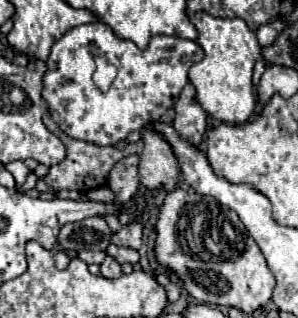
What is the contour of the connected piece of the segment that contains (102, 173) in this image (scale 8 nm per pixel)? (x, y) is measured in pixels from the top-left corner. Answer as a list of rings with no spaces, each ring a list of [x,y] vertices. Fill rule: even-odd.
[[[49,112],[43,116],[43,124],[45,124],[51,132],[55,132],[55,134],[65,142],[65,146],[67,146],[67,156],[65,156],[65,160],[59,162],[57,166],[51,166],[51,168],[49,168],[49,174],[43,176],[43,180],[45,180],[45,184],[47,184],[49,188],[65,188],[65,190],[77,190],[77,192],[87,194],[89,190],[107,184],[107,178],[109,178],[111,168],[113,168],[119,160],[123,160],[125,156],[131,156],[131,154],[141,154],[141,150],[143,150],[143,142],[141,142],[141,140],[127,144],[125,150],[117,150],[117,148],[113,148],[113,146],[97,146],[97,144],[93,144],[93,142],[81,142],[81,140],[75,140],[75,138],[69,138],[69,136],[67,136],[65,132],[61,132],[59,126],[51,120],[51,114],[49,114]]]

